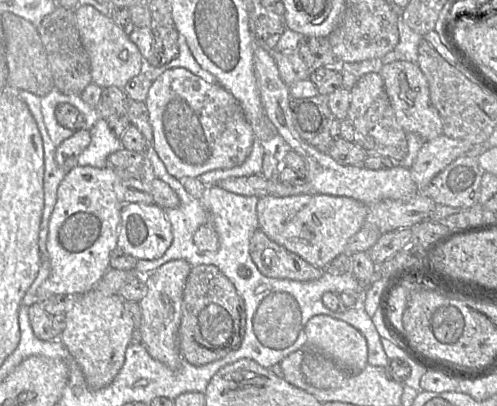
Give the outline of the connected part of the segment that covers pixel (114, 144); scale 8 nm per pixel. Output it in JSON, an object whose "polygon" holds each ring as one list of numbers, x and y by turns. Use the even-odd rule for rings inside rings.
{"polygon":[[104,118,96,122,90,134,90,144,79,155,77,165,105,168,108,166,109,155,123,148,120,139,112,133]]}

